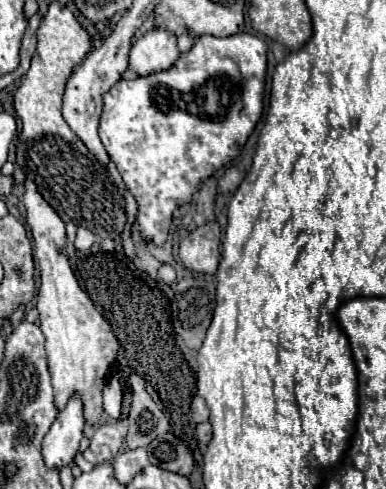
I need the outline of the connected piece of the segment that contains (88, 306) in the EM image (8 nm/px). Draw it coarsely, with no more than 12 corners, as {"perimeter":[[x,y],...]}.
{"perimeter":[[25,179],[41,269],[37,309],[57,409],[79,391],[87,423],[119,343],[79,287],[65,223]]}

